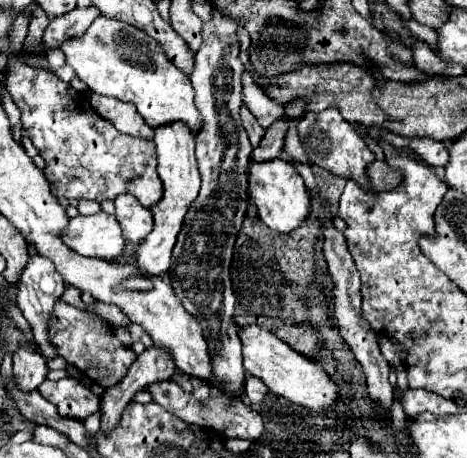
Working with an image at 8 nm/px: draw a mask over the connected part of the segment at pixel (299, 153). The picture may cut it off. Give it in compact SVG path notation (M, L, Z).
M292 121L292 127L288 127L286 135L284 135L284 151L290 155L290 161L296 161L296 163L304 163L304 165L312 165L306 157L306 151L302 147L302 141L298 137L298 131L296 131L296 123L298 121Z

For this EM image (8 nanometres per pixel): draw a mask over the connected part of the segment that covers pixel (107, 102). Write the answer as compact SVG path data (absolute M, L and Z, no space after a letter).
M94 93L90 97L90 105L98 115L108 119L118 131L134 135L134 137L144 137L144 139L154 137L152 129L148 129L144 119L140 119L140 115L136 113L136 107L132 107L132 103L120 103L112 97Z

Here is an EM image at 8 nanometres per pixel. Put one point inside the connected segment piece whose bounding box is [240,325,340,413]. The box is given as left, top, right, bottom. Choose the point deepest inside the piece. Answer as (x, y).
(287, 373)

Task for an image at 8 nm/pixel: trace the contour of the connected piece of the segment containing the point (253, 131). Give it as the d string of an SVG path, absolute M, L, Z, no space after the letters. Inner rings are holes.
M242 107L240 113L242 113L242 121L244 121L244 129L248 133L248 139L250 139L252 147L256 147L256 143L260 143L260 139L264 137L264 129L256 123L256 119L252 119L252 113L246 107Z

